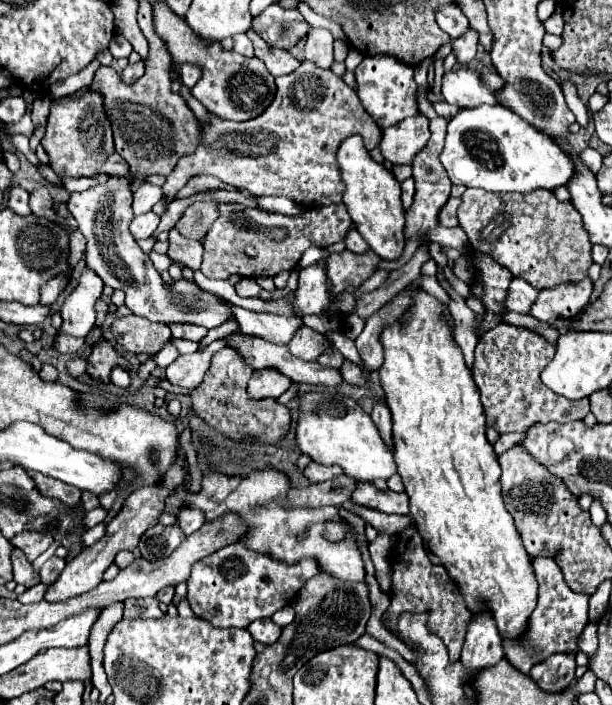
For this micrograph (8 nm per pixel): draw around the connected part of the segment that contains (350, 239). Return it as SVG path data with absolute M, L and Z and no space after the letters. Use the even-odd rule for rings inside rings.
M351 229L347 235L345 235L345 243L347 243L347 249L357 253L357 255L363 255L369 251L369 245L365 243L365 239L357 233L357 229Z

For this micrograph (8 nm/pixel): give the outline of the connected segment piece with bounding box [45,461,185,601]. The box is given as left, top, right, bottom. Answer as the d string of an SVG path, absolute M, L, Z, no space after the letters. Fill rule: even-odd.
M177 461L177 465L173 465L173 469L169 469L169 473L165 475L165 481L161 481L161 485L147 485L145 489L137 489L127 497L119 515L107 525L105 535L95 545L85 547L73 561L67 561L59 579L45 593L45 601L67 601L69 597L77 597L81 593L95 589L101 583L105 569L113 563L113 557L117 551L121 551L121 549L135 551L141 535L149 527L153 527L157 523L157 517L165 511L165 497L169 497L169 489L173 489L173 485L179 485L185 479L185 469L181 469L181 463L185 463L185 461Z

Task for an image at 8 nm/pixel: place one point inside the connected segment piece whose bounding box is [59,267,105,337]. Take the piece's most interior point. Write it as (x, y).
(78, 312)

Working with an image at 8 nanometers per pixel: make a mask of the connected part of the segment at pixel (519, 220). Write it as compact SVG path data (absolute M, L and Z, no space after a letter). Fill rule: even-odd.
M467 189L461 199L463 203L457 209L457 219L459 227L467 233L471 247L483 255L493 257L493 261L509 269L513 277L529 281L529 285L539 291L587 277L587 269L593 263L589 233L583 227L579 211L569 201L557 201L555 195L547 189L537 189L533 193L489 193L485 189Z

